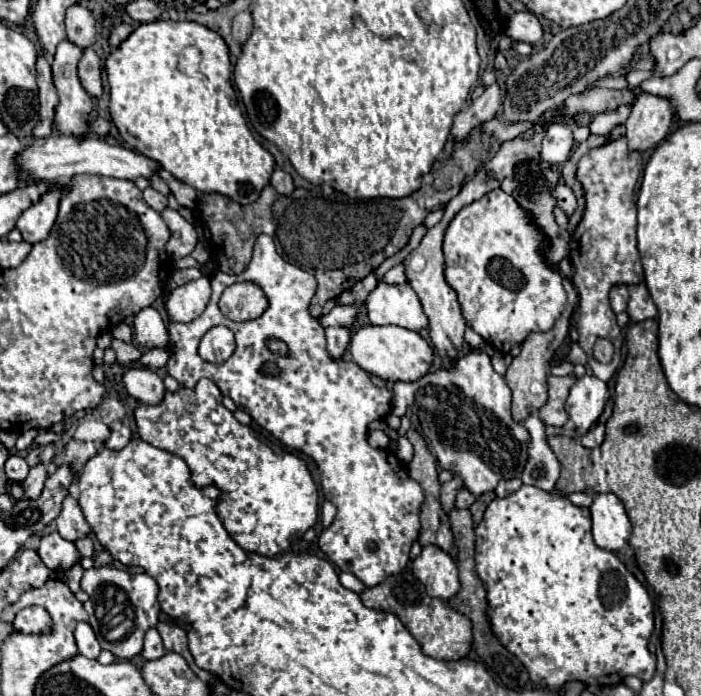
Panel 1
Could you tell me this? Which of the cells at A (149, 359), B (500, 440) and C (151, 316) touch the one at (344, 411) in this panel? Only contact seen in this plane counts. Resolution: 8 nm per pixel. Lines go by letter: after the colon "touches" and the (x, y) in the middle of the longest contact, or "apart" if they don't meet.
A: touches (168, 355)
B: touches (391, 394)
C: touches (167, 332)

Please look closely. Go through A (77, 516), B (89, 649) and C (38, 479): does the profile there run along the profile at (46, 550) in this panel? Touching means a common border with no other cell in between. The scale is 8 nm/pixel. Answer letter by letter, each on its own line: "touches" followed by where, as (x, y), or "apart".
A: touches (62, 536)
B: apart
C: apart

